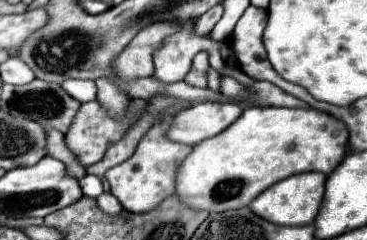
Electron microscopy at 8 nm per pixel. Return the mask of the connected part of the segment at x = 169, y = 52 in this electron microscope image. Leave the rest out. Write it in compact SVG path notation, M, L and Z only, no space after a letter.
M195 19L187 21L179 31L169 35L161 45L153 51L153 63L155 63L155 77L163 83L181 81L187 71L191 69L191 61L197 51L209 51L211 65L219 73L225 69L225 61L219 57L219 43L215 41L203 41L203 37L197 37L193 27Z

